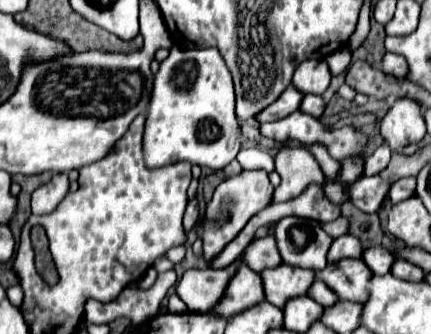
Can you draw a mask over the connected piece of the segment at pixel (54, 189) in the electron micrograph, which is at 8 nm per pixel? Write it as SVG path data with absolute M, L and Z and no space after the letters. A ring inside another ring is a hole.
M55 174L47 184L39 186L33 192L33 198L31 198L33 214L49 214L49 212L53 212L57 208L57 204L65 198L67 190L69 190L67 174Z

